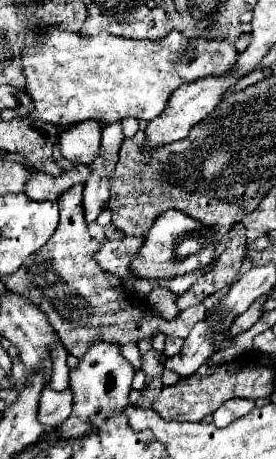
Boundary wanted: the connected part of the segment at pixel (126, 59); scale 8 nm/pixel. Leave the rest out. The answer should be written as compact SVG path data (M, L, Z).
M36 27L26 33L22 65L26 93L34 109L28 113L56 127L94 119L112 123L124 117L154 119L158 117L172 91L186 81L206 75L220 75L232 67L238 53L234 45L218 39L186 39L172 31L164 39L124 39L106 31L84 37L62 27Z

